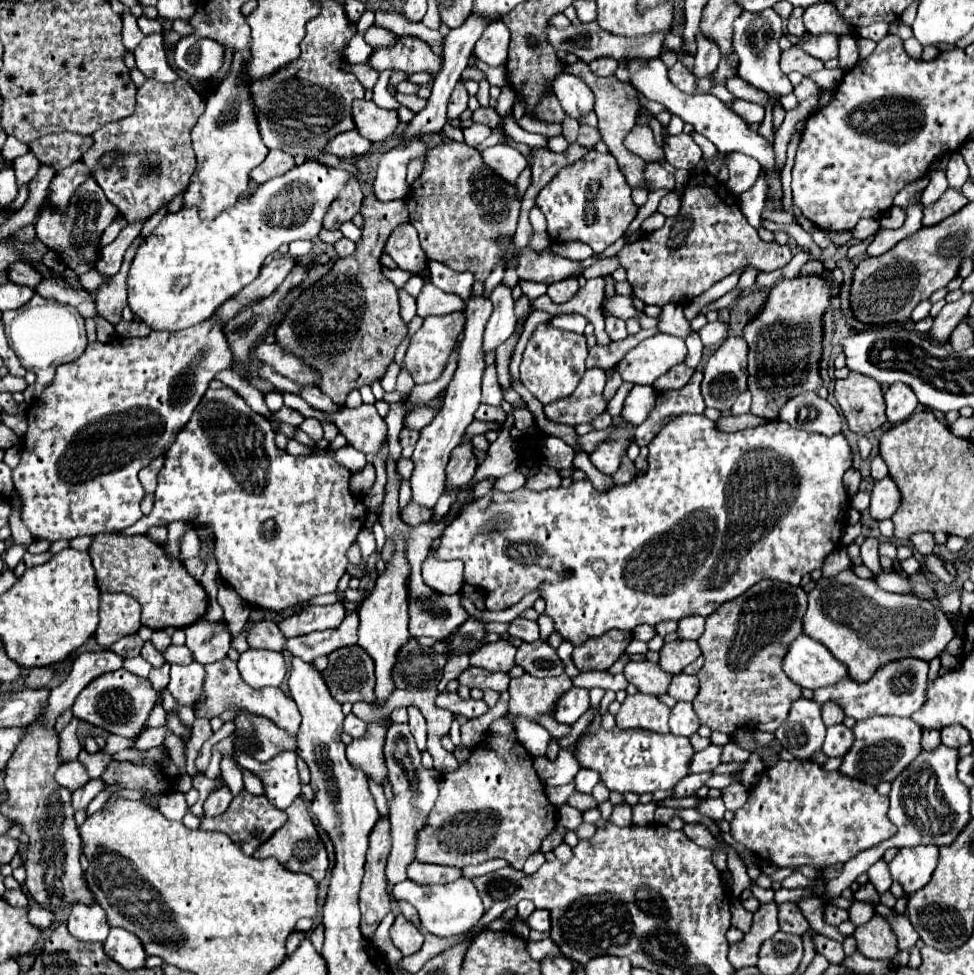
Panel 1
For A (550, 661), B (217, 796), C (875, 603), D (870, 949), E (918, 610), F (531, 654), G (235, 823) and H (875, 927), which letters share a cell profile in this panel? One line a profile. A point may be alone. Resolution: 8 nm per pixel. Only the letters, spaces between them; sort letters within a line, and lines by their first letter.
A F
B
C E
D H
G

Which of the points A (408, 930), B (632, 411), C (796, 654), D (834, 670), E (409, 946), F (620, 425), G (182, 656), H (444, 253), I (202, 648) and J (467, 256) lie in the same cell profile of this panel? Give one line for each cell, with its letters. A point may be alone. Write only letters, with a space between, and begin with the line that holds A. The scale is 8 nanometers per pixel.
A E
B
C D
F
G
H J
I

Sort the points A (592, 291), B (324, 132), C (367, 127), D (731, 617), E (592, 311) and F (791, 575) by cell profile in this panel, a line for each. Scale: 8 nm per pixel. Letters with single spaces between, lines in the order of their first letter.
A E
B
C
D
F

